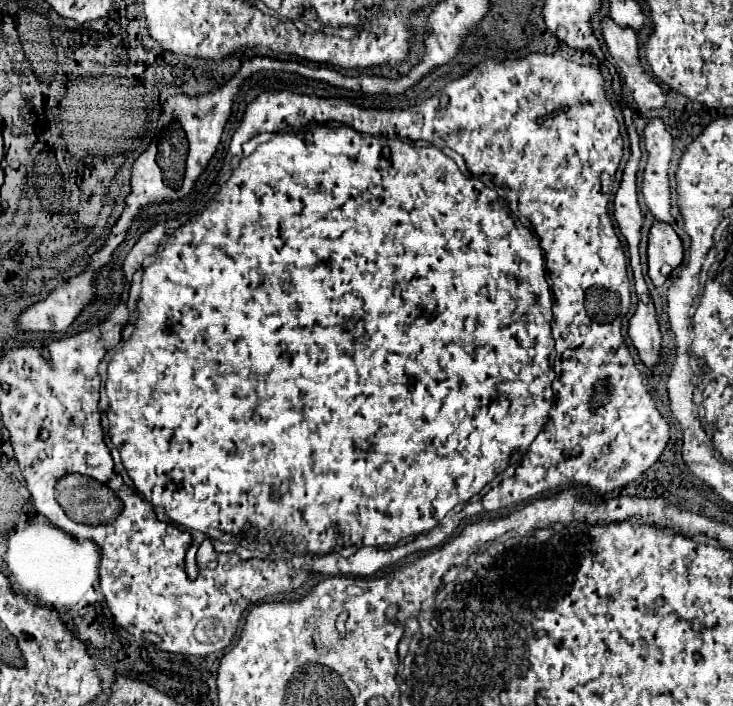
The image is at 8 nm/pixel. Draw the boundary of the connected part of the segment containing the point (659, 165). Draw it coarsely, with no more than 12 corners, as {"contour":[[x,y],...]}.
{"contour":[[660,118],[648,122],[648,164],[642,180],[646,206],[672,224],[672,136]]}

